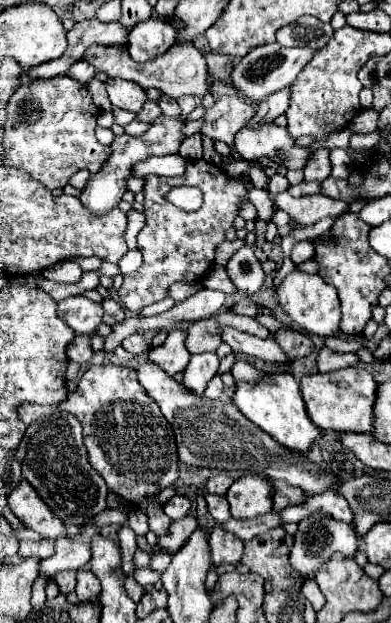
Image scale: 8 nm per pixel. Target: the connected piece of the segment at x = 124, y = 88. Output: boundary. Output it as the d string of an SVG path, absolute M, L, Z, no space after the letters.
M112 77L106 81L106 91L108 91L112 105L126 109L126 111L134 111L134 113L138 113L142 109L144 101L148 99L144 89L138 87L138 83L118 79L118 77Z

